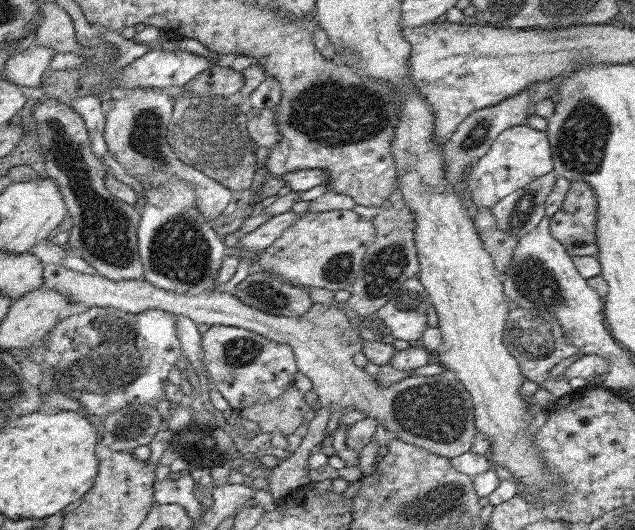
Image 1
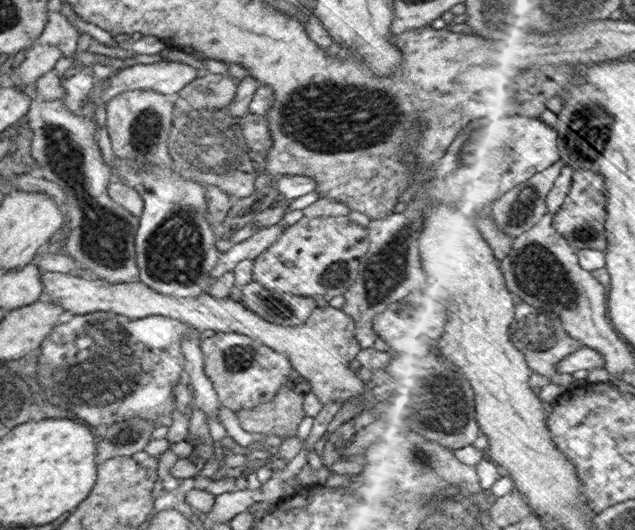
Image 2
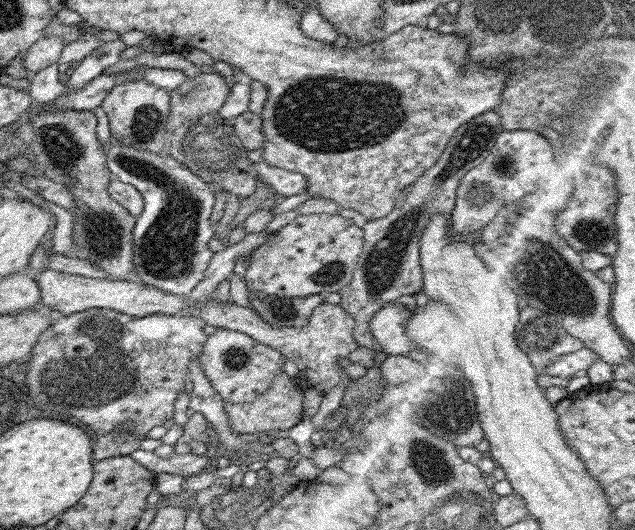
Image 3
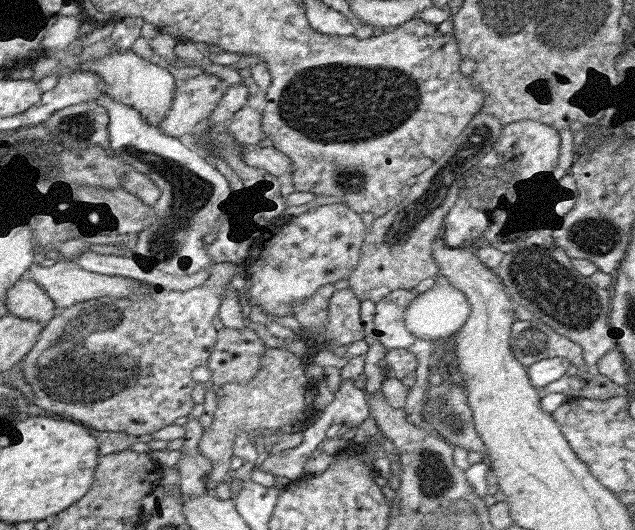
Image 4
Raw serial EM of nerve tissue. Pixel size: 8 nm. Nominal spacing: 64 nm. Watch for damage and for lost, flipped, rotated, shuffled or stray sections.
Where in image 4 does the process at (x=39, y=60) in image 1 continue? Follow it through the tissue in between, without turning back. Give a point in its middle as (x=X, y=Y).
(x=66, y=31)

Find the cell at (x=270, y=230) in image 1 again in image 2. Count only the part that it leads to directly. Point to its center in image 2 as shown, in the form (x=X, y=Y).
(x=252, y=248)

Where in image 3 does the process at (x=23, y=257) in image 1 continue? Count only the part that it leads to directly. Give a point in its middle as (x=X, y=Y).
(x=14, y=293)

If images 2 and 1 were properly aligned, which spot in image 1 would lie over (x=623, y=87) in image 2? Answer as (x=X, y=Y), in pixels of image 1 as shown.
(x=621, y=94)

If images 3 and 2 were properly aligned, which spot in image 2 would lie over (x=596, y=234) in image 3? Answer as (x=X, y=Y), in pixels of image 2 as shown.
(x=593, y=233)

